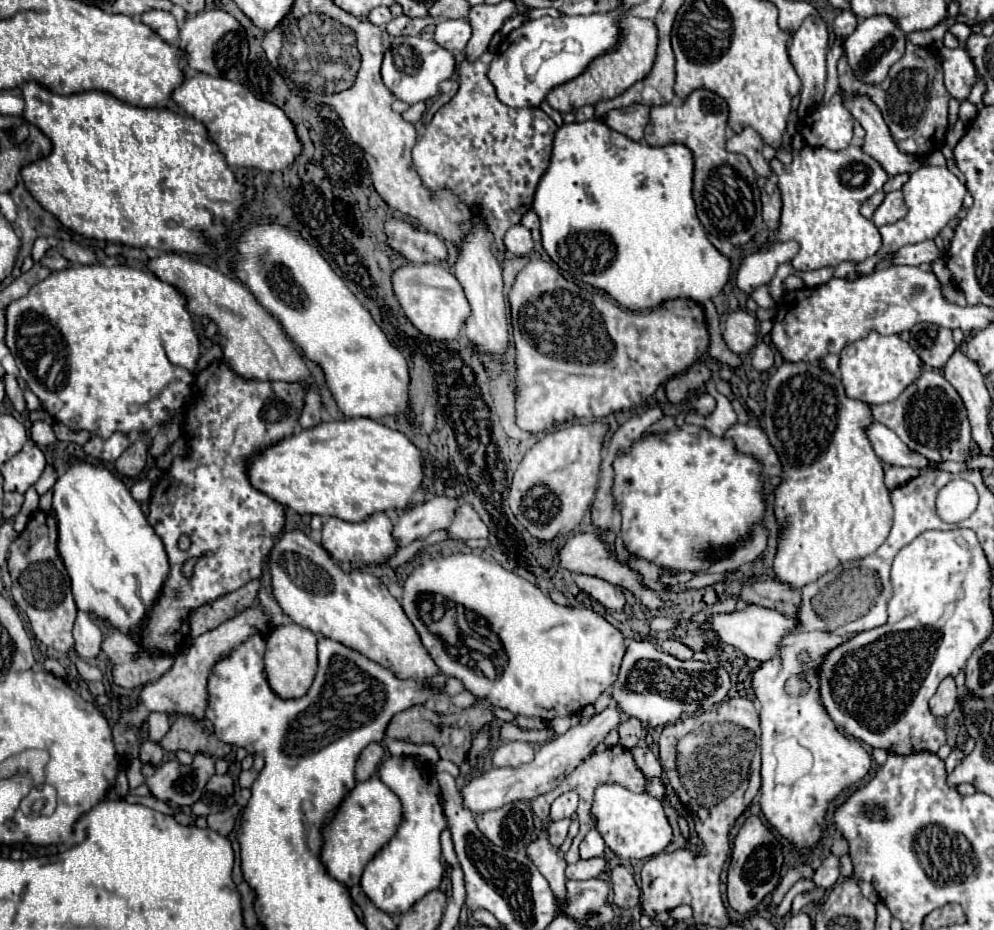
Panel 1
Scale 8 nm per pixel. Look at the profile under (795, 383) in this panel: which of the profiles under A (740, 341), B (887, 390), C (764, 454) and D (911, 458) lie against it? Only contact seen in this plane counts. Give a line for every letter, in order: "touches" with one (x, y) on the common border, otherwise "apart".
A: apart
B: touches (847, 394)
C: touches (773, 448)
D: touches (870, 444)

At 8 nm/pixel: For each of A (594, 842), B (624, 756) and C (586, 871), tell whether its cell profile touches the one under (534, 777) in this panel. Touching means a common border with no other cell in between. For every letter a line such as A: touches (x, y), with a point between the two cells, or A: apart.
A: apart
B: touches (563, 779)
C: apart

